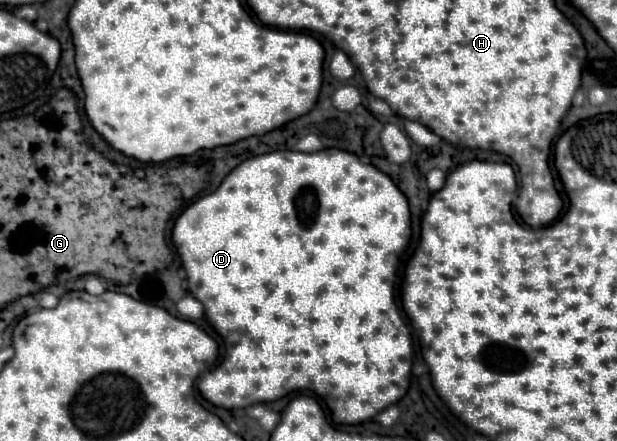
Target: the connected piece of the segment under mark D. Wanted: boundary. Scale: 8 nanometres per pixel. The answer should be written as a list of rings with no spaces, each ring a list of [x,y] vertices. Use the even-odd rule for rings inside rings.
[[[276,150],[270,154],[254,156],[236,166],[224,182],[208,196],[190,204],[176,220],[172,228],[172,244],[182,258],[186,270],[190,294],[202,302],[204,314],[214,330],[222,336],[226,356],[216,368],[206,372],[198,390],[204,400],[220,408],[246,408],[252,404],[274,402],[288,392],[312,392],[326,408],[336,424],[360,424],[374,418],[386,406],[396,404],[408,390],[408,378],[412,368],[412,340],[406,322],[394,302],[394,280],[398,258],[410,240],[410,210],[406,196],[394,186],[394,182],[370,164],[362,164],[358,156],[344,150],[320,150],[312,154]]]

